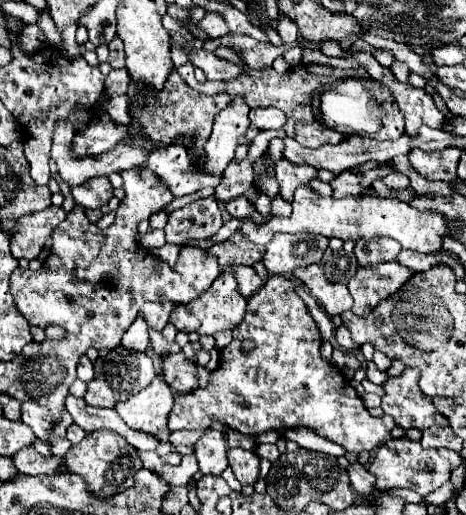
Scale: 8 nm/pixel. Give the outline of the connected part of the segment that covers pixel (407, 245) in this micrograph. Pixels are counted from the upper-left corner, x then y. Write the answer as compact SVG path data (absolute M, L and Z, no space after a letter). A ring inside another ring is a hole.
M301 185L295 191L293 197L293 213L291 217L273 217L267 215L267 221L263 225L255 225L251 221L245 221L241 225L241 233L247 235L257 245L267 245L275 233L319 233L325 237L337 237L341 241L355 237L391 237L401 243L403 249L419 251L419 253L433 253L441 249L441 235L449 235L449 229L445 225L445 217L439 213L419 213L407 203L401 203L397 199L383 199L383 197L345 197L345 199L333 199L333 197L319 197L309 185Z

